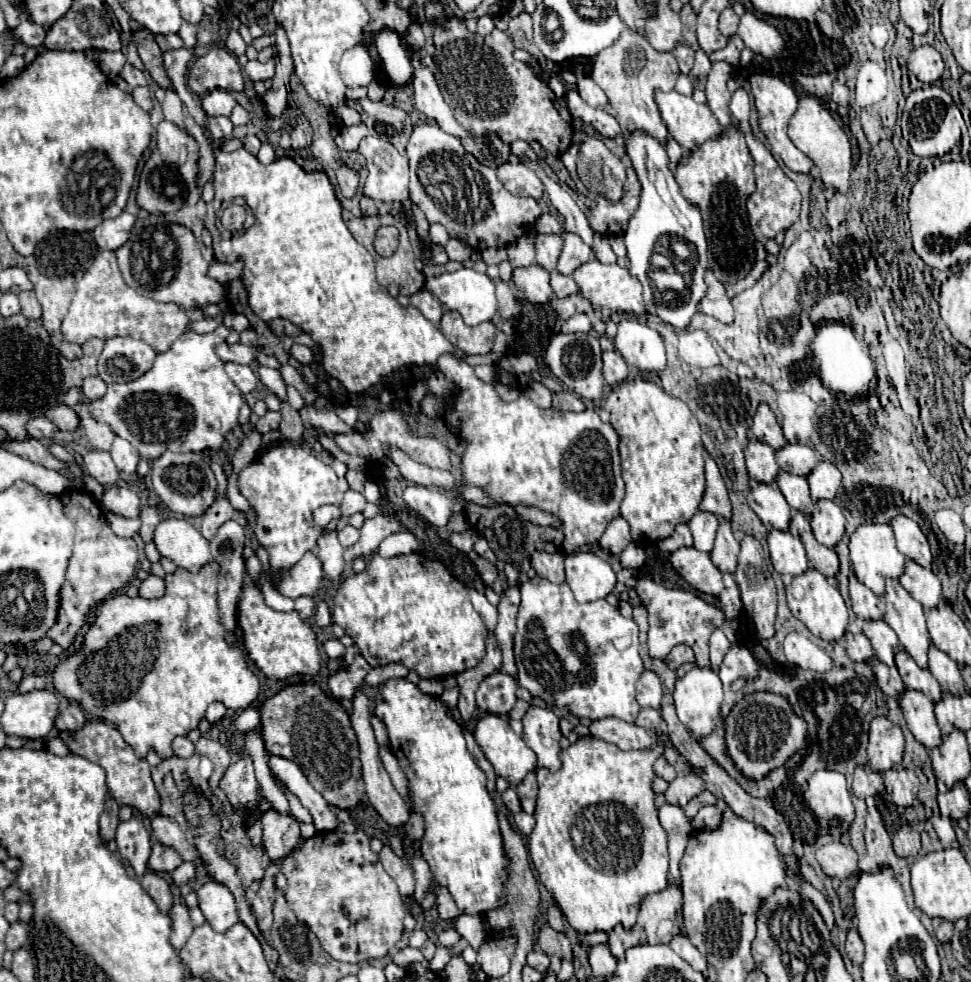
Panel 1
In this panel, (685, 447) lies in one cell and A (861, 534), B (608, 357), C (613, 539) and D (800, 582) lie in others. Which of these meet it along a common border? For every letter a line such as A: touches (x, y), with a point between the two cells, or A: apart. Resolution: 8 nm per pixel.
A: apart
B: touches (620, 382)
C: touches (629, 527)
D: apart

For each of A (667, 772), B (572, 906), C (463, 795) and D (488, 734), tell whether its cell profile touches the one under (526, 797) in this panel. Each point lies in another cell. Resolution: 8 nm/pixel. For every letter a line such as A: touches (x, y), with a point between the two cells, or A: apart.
A: apart
B: touches (537, 791)
C: apart
D: touches (523, 777)

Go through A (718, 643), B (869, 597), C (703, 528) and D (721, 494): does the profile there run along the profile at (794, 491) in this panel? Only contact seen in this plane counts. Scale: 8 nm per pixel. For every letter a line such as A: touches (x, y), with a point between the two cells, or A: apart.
A: apart
B: apart
C: apart
D: apart

